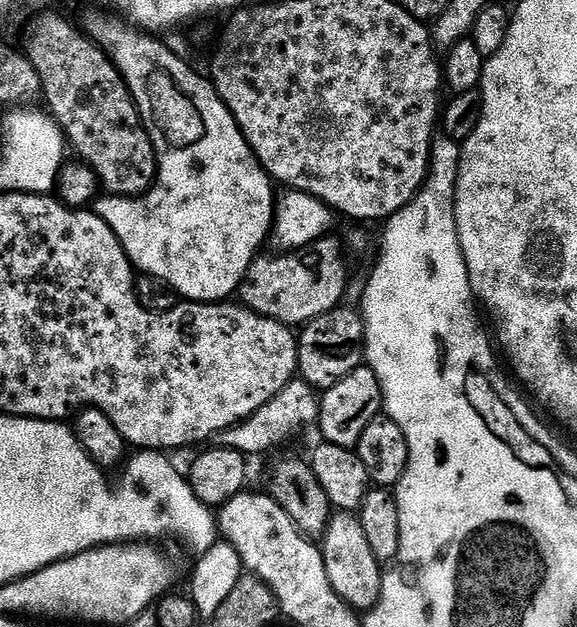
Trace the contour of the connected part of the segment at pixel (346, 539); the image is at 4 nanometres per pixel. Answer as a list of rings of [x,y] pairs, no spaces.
[[[337,511],[333,515],[322,537],[322,551],[326,574],[330,574],[330,586],[334,586],[334,590],[351,608],[372,609],[380,597],[384,572],[381,560],[376,557],[374,550],[370,550],[366,530],[362,530],[362,522],[356,512]]]

